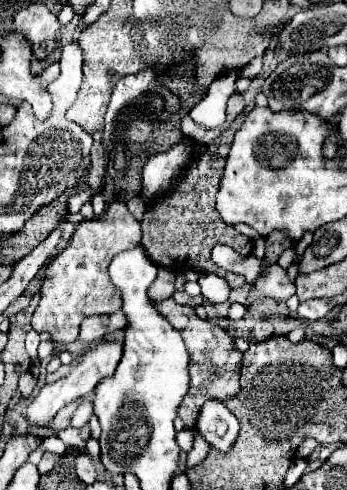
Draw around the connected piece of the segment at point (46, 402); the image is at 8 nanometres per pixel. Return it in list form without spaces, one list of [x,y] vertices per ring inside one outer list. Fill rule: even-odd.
[[[95,343],[89,347],[89,351],[83,355],[83,361],[67,375],[67,377],[61,377],[53,383],[45,383],[39,393],[33,397],[33,401],[29,403],[27,407],[27,425],[29,425],[29,433],[35,433],[35,431],[45,431],[47,429],[47,423],[53,421],[53,417],[65,407],[69,405],[71,401],[75,401],[77,397],[89,397],[93,395],[95,387],[111,377],[121,361],[121,353],[123,353],[123,347],[121,343]]]

